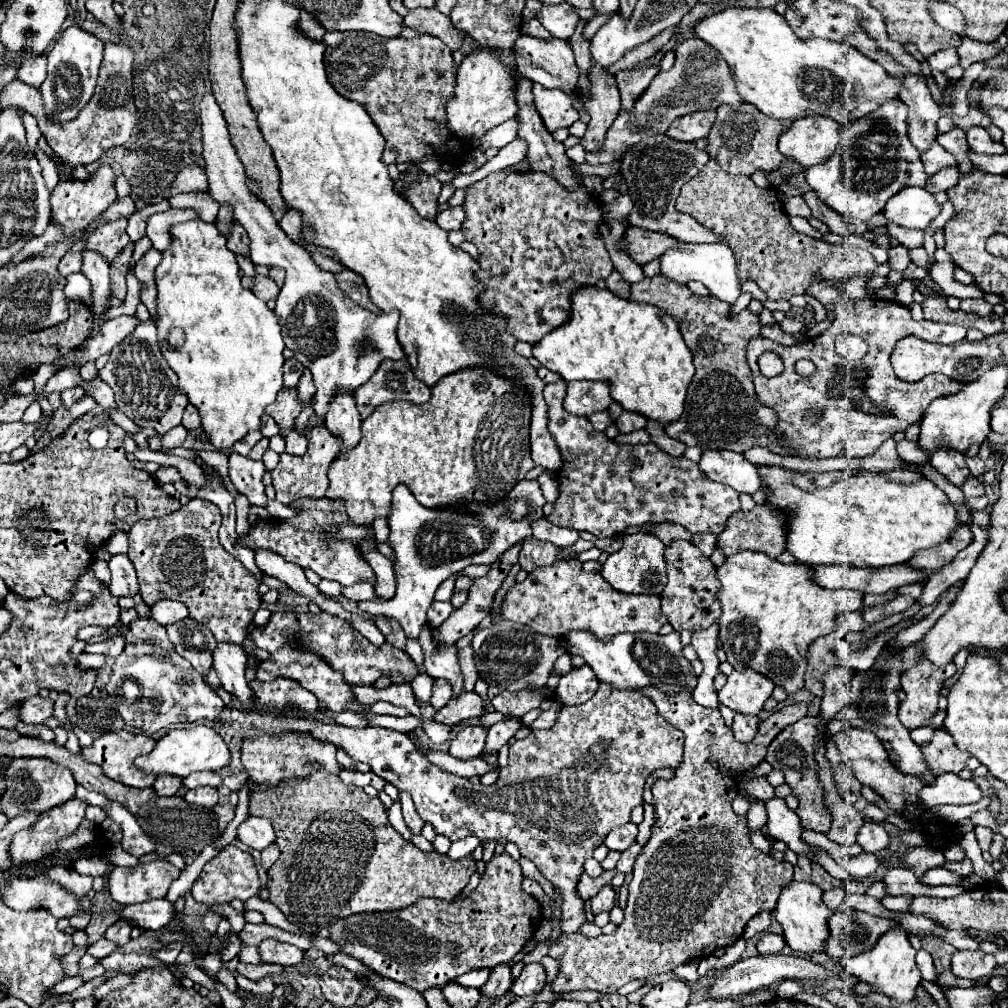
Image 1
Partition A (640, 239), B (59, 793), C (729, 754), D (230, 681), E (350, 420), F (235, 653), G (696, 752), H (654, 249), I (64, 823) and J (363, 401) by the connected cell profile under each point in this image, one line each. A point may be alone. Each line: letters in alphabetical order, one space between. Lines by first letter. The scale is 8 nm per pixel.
A H
B
C G
D F
E
I
J

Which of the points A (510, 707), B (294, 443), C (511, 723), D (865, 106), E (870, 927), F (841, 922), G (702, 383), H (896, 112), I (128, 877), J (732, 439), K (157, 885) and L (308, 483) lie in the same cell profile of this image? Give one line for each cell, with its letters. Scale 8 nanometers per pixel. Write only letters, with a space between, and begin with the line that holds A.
A
B
C
D
E F
G J
H
I K
L

